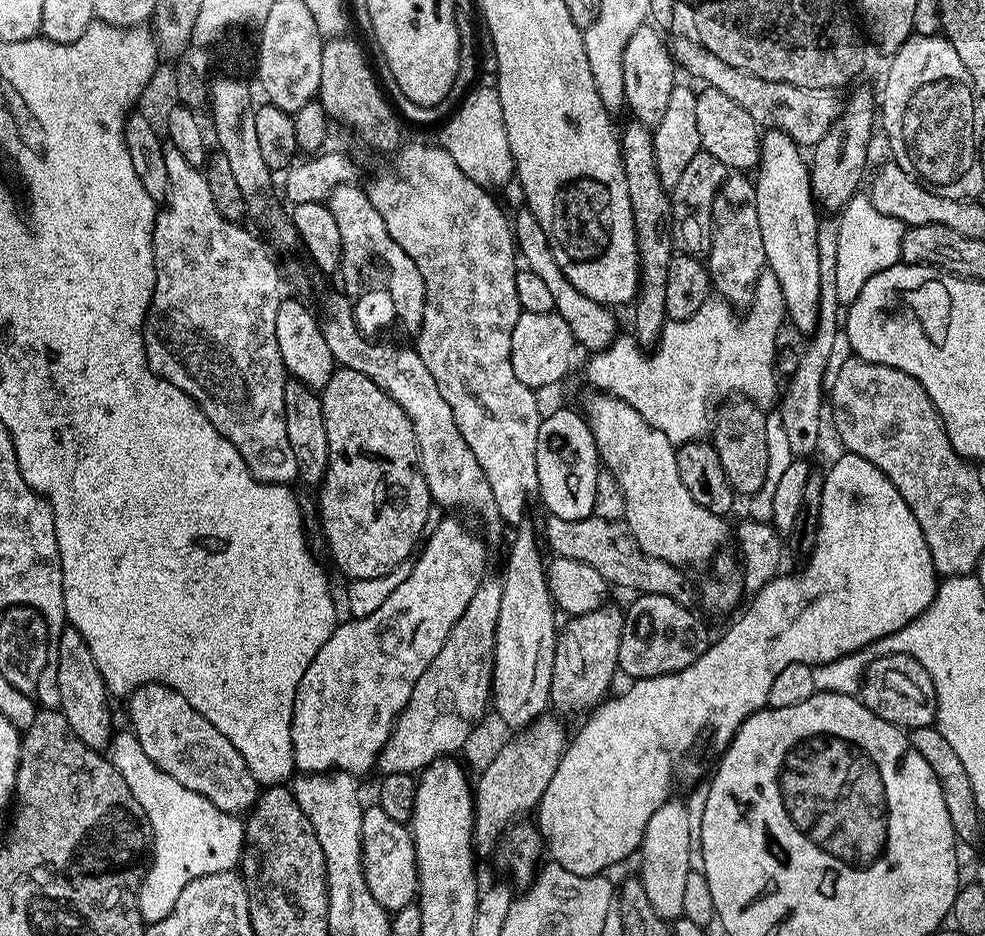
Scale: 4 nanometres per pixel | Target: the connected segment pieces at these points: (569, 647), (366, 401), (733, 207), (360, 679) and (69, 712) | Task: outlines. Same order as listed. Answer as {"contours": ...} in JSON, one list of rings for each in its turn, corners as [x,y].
{"contours":[[[[610,604],[601,605],[587,615],[571,617],[568,624],[559,631],[555,646],[554,671],[551,675],[551,707],[560,714],[566,712],[587,713],[593,709],[609,691],[610,682],[619,669],[618,646],[621,645],[621,630],[624,625],[624,615],[621,609]]],[[[337,367],[319,398],[329,443],[328,469],[318,488],[319,531],[324,531],[332,560],[349,581],[382,578],[417,551],[427,514],[434,505],[424,475],[420,473],[416,435],[402,406],[398,406],[398,402],[394,402],[394,398],[390,398],[390,394],[373,380],[366,378],[366,374],[358,374],[358,370]]],[[[733,171],[726,176],[713,202],[712,236],[706,255],[708,276],[715,295],[736,310],[748,307],[754,298],[758,278],[766,270],[767,258],[755,204],[755,188],[751,175]]],[[[444,518],[438,528],[423,541],[422,547],[414,559],[413,570],[406,582],[398,586],[394,590],[394,594],[390,594],[386,602],[382,603],[382,606],[379,606],[374,614],[370,614],[369,617],[348,618],[345,624],[344,621],[337,623],[335,630],[330,634],[330,638],[326,638],[326,642],[322,642],[322,650],[318,650],[318,654],[314,654],[314,662],[310,662],[310,666],[306,666],[306,674],[302,674],[302,682],[298,682],[298,690],[294,698],[292,763],[301,773],[335,770],[337,772],[348,772],[349,775],[360,778],[363,777],[363,772],[373,771],[376,768],[376,759],[380,756],[380,751],[386,746],[392,729],[396,727],[396,717],[406,706],[418,678],[422,678],[422,674],[426,674],[430,662],[434,662],[434,658],[438,658],[438,650],[442,650],[454,622],[458,622],[458,618],[462,618],[466,606],[470,606],[470,598],[474,598],[474,590],[478,590],[478,586],[486,579],[487,572],[484,571],[488,568],[488,548],[484,545],[485,537],[481,536],[476,532],[471,532],[460,520]]],[[[66,626],[58,638],[58,698],[58,710],[86,746],[104,750],[111,745],[114,727],[112,712],[108,709],[109,690],[98,670],[98,662],[94,662],[94,654],[90,654],[90,646],[86,646],[86,638],[71,626]]]]}

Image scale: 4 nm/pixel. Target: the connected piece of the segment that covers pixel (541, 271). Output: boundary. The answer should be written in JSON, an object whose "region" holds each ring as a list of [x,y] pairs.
{"region":[[[521,210],[516,220],[514,216],[511,226],[512,235],[516,237],[516,251],[519,259],[523,263],[525,260],[528,263],[525,264],[527,271],[538,274],[538,278],[542,278],[543,284],[550,289],[550,294],[554,298],[554,310],[560,315],[562,322],[570,326],[570,334],[576,339],[577,345],[581,349],[588,348],[589,353],[602,352],[609,348],[618,335],[616,316],[612,313],[615,311],[609,305],[594,302],[594,298],[586,298],[582,290],[574,290],[574,286],[570,286],[566,274],[558,270],[558,262],[554,262],[554,254],[550,250],[550,244],[546,242],[542,226],[538,226],[538,220],[534,218],[532,212]]]}

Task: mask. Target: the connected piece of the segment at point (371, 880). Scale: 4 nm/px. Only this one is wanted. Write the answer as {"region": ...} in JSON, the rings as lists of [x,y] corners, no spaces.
{"region":[[[379,806],[365,807],[362,814],[362,862],[366,886],[370,886],[370,894],[374,894],[378,906],[382,906],[389,914],[410,906],[417,899],[420,879],[416,869],[416,851],[409,825],[394,822],[394,818],[388,817],[386,810],[382,810]]]}

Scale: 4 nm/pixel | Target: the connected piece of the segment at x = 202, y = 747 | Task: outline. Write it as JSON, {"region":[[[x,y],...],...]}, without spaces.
{"region":[[[144,684],[127,697],[130,731],[138,738],[146,758],[154,762],[163,772],[170,774],[174,782],[182,782],[186,790],[202,794],[218,810],[233,814],[244,814],[251,809],[258,795],[258,782],[246,766],[246,758],[234,750],[234,742],[226,738],[178,690],[165,684]]]}

